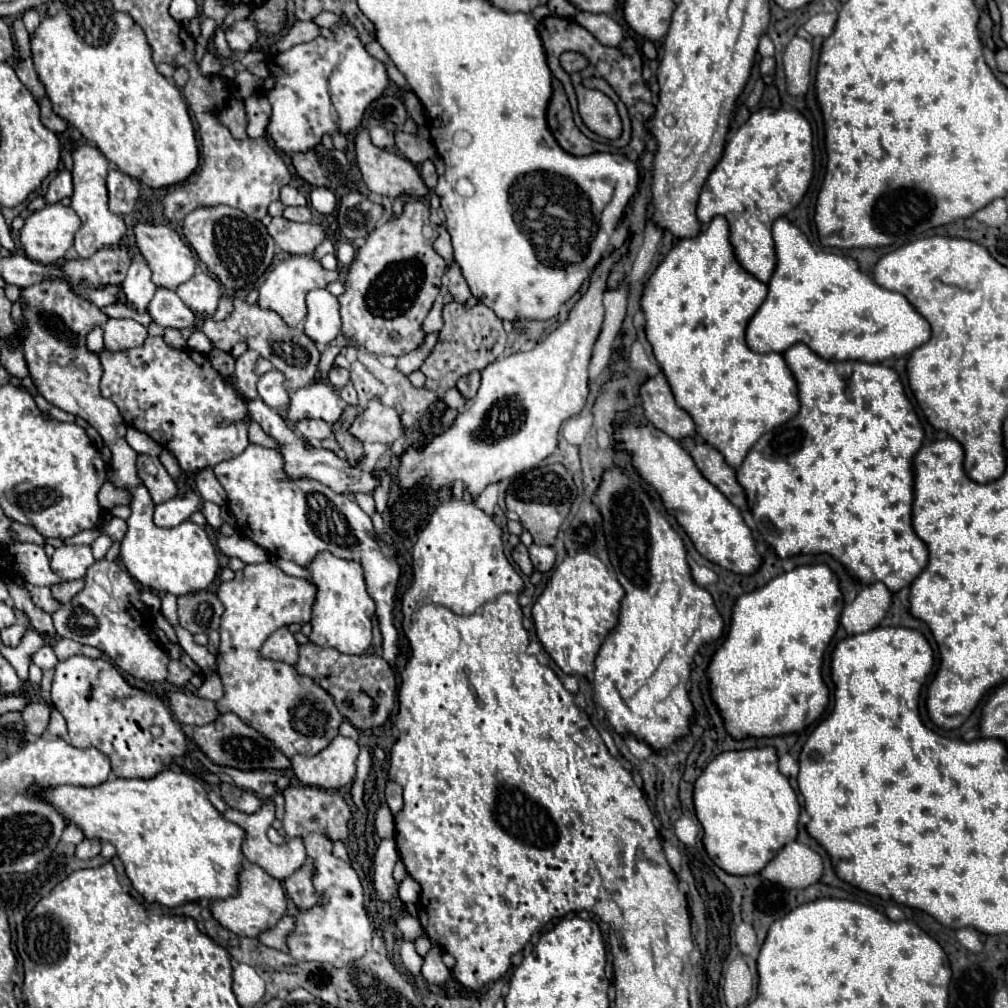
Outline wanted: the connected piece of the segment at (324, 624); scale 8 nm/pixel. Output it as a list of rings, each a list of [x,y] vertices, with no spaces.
[[[323,551],[309,565],[311,581],[317,585],[317,601],[313,605],[311,625],[313,631],[309,639],[319,647],[333,647],[347,655],[363,655],[371,647],[371,629],[375,617],[375,601],[367,593],[365,579],[361,575],[359,563],[349,563],[345,559],[337,559]]]

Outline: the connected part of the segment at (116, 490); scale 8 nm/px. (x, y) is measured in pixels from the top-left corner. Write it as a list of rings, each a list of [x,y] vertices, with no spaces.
[[[107,481],[105,487],[101,487],[99,499],[101,499],[101,507],[105,511],[109,511],[115,505],[129,505],[131,503],[131,493],[127,489],[117,487],[117,485],[113,485],[113,483]]]

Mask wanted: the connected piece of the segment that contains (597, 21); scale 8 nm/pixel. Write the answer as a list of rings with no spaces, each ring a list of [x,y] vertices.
[[[579,11],[575,21],[581,23],[581,27],[585,27],[601,45],[617,47],[623,39],[621,27],[609,15],[589,15],[585,11]]]

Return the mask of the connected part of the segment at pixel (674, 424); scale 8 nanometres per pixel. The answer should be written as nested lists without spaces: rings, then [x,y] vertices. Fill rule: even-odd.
[[[663,375],[651,377],[641,387],[643,397],[643,411],[645,417],[663,433],[673,437],[675,441],[681,439],[697,439],[697,427],[687,411],[683,411],[673,397],[673,391]]]

